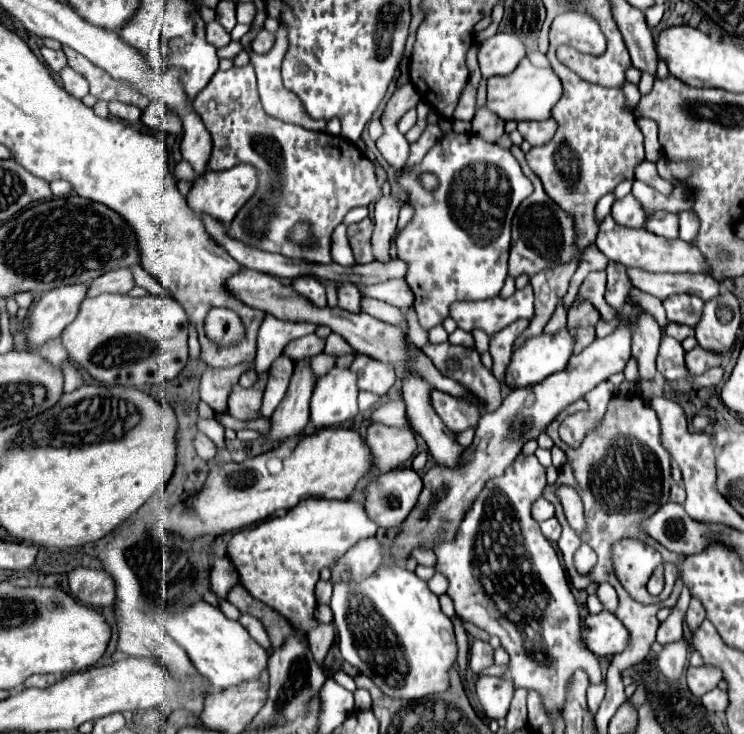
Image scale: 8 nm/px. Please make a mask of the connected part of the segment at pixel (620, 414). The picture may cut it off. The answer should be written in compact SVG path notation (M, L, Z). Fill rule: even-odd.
M632 393L628 397L610 399L606 421L596 431L586 435L580 449L574 451L570 447L566 447L562 443L562 439L558 437L558 425L562 423L562 419L566 415L572 415L572 413L584 411L584 409L588 409L588 403L584 399L576 401L572 407L566 407L556 417L556 421L552 421L548 425L546 433L566 453L566 467L560 469L558 485L564 479L564 483L572 485L578 491L578 495L582 497L586 531L582 535L578 535L568 525L568 521L564 517L564 511L562 511L562 505L554 495L554 491L556 491L554 485L546 485L542 497L548 499L550 503L554 503L556 519L562 525L560 551L564 555L564 565L566 565L566 571L568 571L570 585L574 589L586 589L590 583L598 585L598 583L606 581L614 587L614 573L610 569L610 551L612 551L612 543L622 539L622 537L640 539L640 541L652 545L670 563L676 563L684 557L684 555L676 555L676 553L664 549L662 545L654 543L654 539L644 535L644 531L642 531L642 521L648 519L650 515L654 515L656 509L668 501L668 493L670 493L670 453L660 445L660 421L658 421L656 413L648 407L648 401L644 401L638 393ZM562 471L570 471L570 475L564 475ZM582 543L588 543L598 555L598 563L596 563L594 571L586 577L580 577L576 573L574 565L572 565L572 555Z

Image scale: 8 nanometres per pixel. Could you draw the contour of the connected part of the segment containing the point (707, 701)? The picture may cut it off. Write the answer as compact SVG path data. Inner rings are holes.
M712 689L700 701L702 701L702 705L708 711L726 711L726 707L728 707L728 693L720 691L720 689Z

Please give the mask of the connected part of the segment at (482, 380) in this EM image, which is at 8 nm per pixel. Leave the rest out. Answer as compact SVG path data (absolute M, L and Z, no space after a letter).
M428 341L422 351L438 367L438 371L444 373L444 377L462 383L462 387L468 387L468 391L472 391L472 395L484 399L484 407L488 407L488 413L500 407L504 399L502 387L500 383L496 383L492 371L482 365L476 349L456 347L450 343L434 345Z

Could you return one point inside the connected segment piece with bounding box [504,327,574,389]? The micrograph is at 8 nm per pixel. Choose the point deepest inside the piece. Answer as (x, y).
(541, 356)

